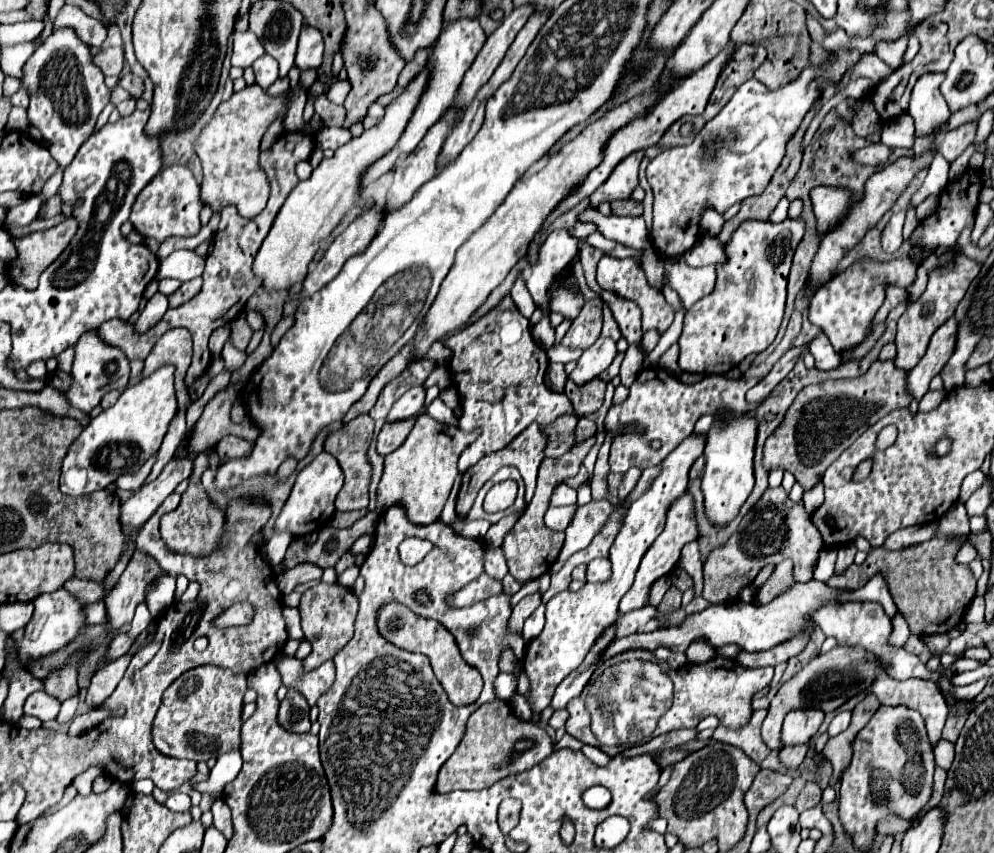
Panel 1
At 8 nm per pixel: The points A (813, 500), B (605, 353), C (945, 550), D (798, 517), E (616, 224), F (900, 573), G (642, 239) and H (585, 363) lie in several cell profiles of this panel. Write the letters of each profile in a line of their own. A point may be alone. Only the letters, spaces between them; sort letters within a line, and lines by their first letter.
A
B H
C F
D
E G

